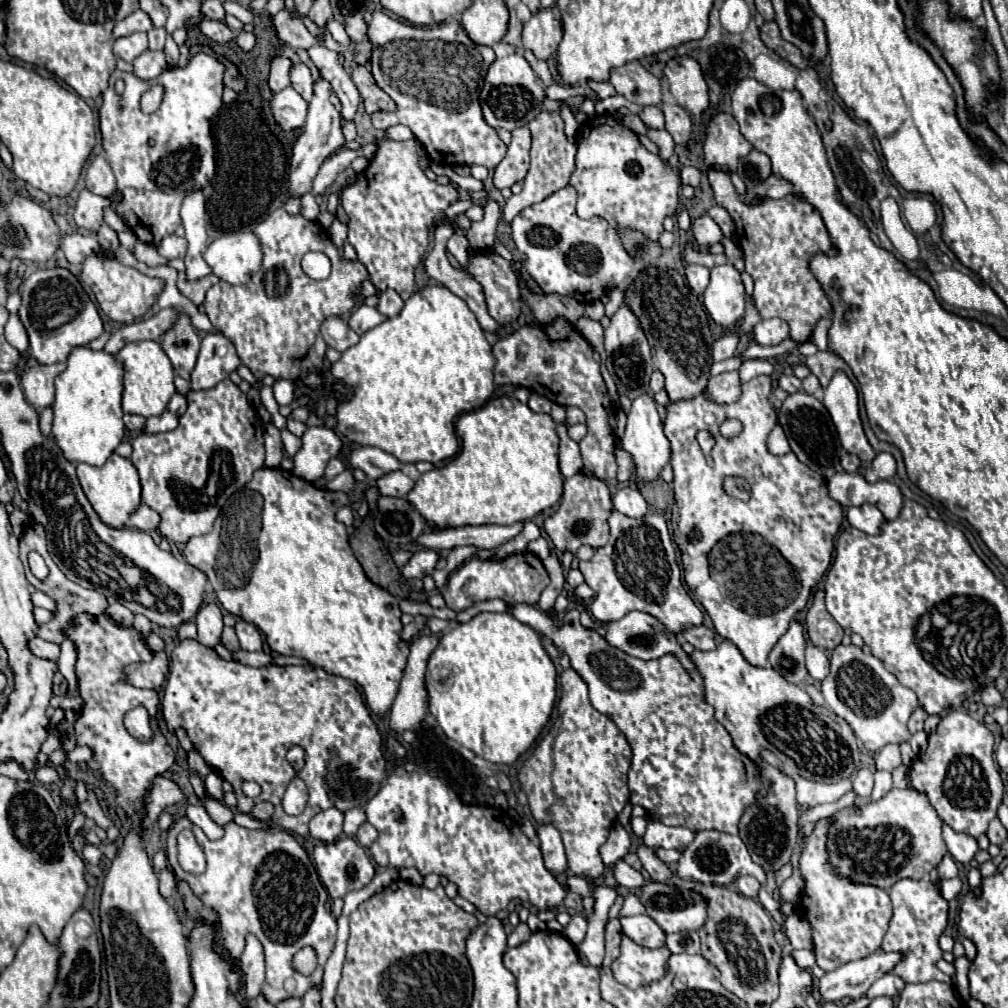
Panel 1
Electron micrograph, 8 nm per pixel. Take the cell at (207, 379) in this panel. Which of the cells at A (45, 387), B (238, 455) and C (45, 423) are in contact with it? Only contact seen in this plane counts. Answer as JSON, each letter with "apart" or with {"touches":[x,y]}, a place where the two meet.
{"A":"apart","B":{"touches":[210,388]},"C":"apart"}

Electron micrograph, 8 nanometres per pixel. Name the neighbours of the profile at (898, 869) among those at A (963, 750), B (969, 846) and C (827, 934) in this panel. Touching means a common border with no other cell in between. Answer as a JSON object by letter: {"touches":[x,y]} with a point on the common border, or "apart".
{"A":{"touches":[929,802]},"B":{"touches":[943,839]},"C":{"touches":[827,852]}}

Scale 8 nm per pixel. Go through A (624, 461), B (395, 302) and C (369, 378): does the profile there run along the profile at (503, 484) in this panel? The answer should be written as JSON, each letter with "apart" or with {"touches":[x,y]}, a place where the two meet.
{"A":"apart","B":"apart","C":{"touches":[456,432]}}

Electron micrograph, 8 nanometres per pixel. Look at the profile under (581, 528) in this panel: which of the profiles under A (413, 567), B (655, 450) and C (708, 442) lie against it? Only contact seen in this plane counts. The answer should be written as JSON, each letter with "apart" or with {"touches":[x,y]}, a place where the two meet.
{"A":"apart","B":"apart","C":"apart"}

